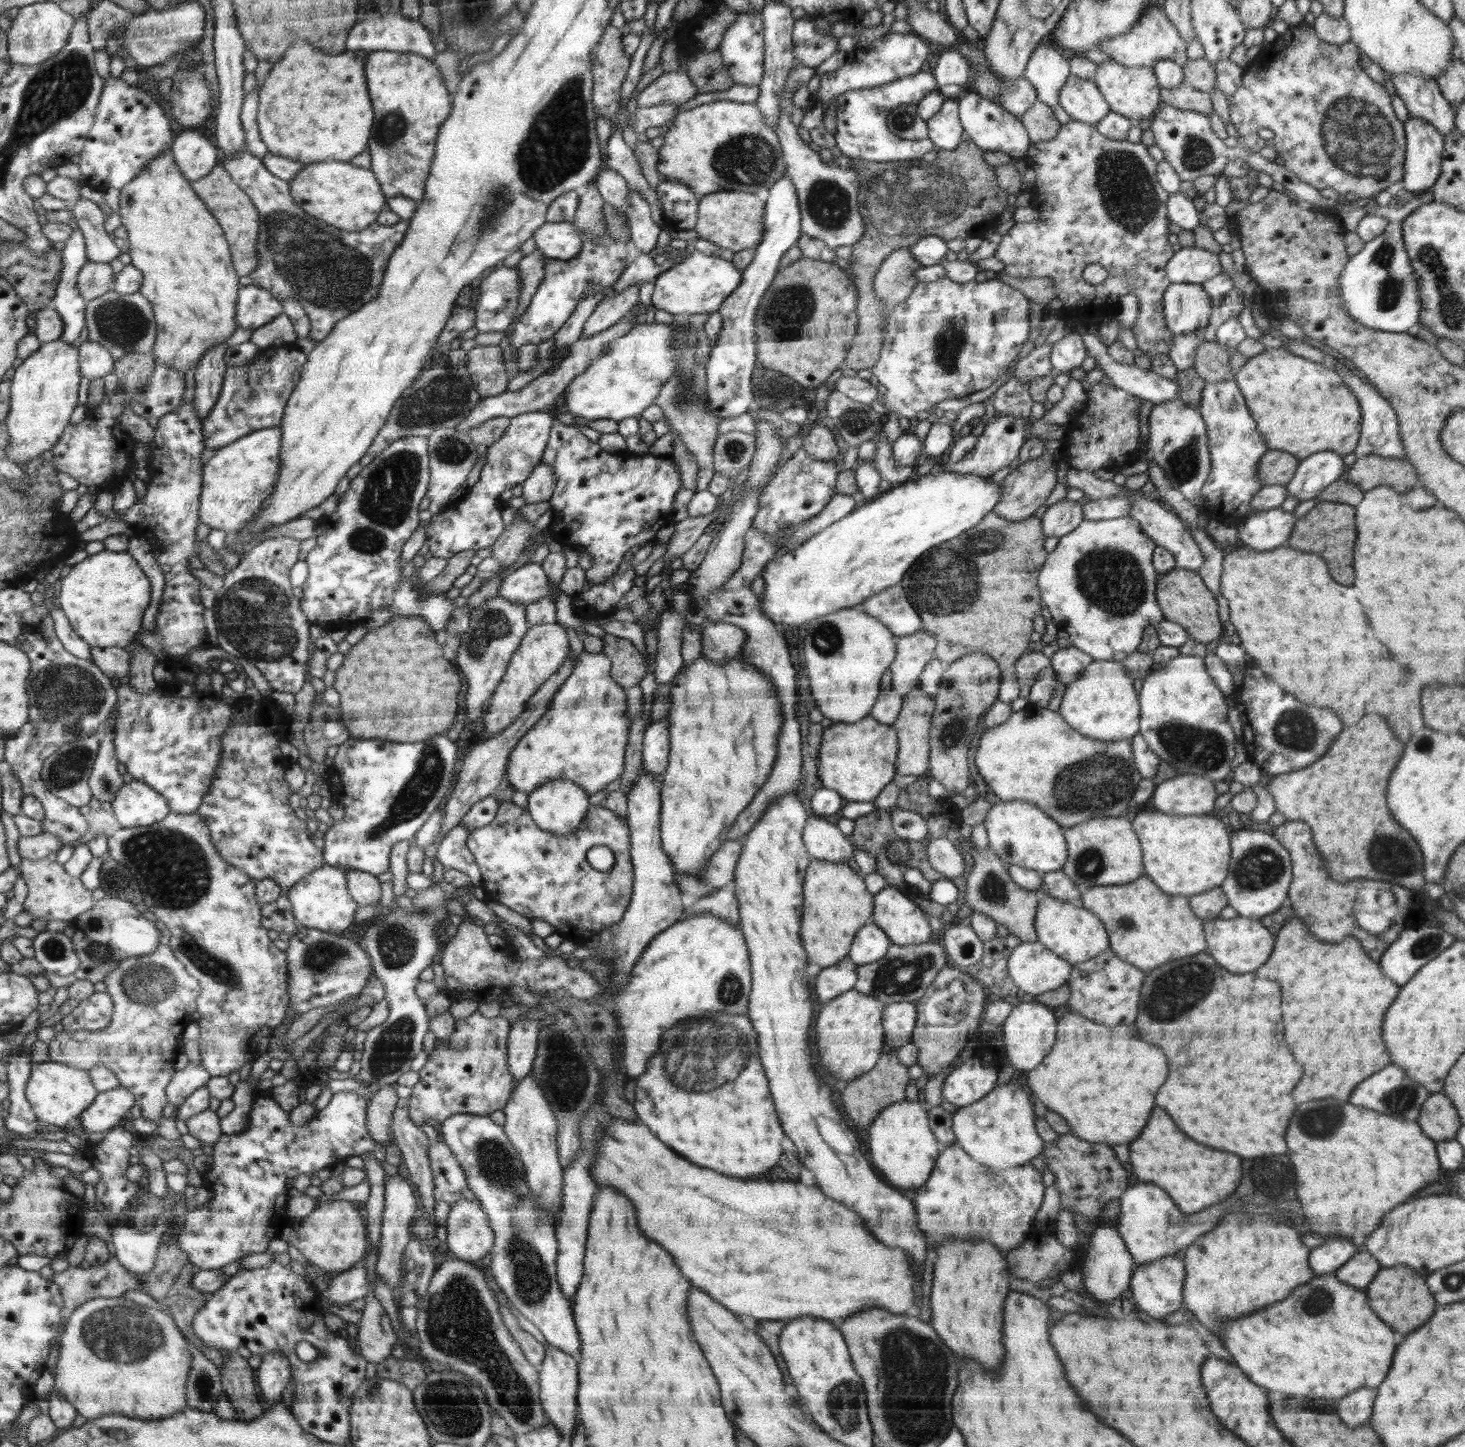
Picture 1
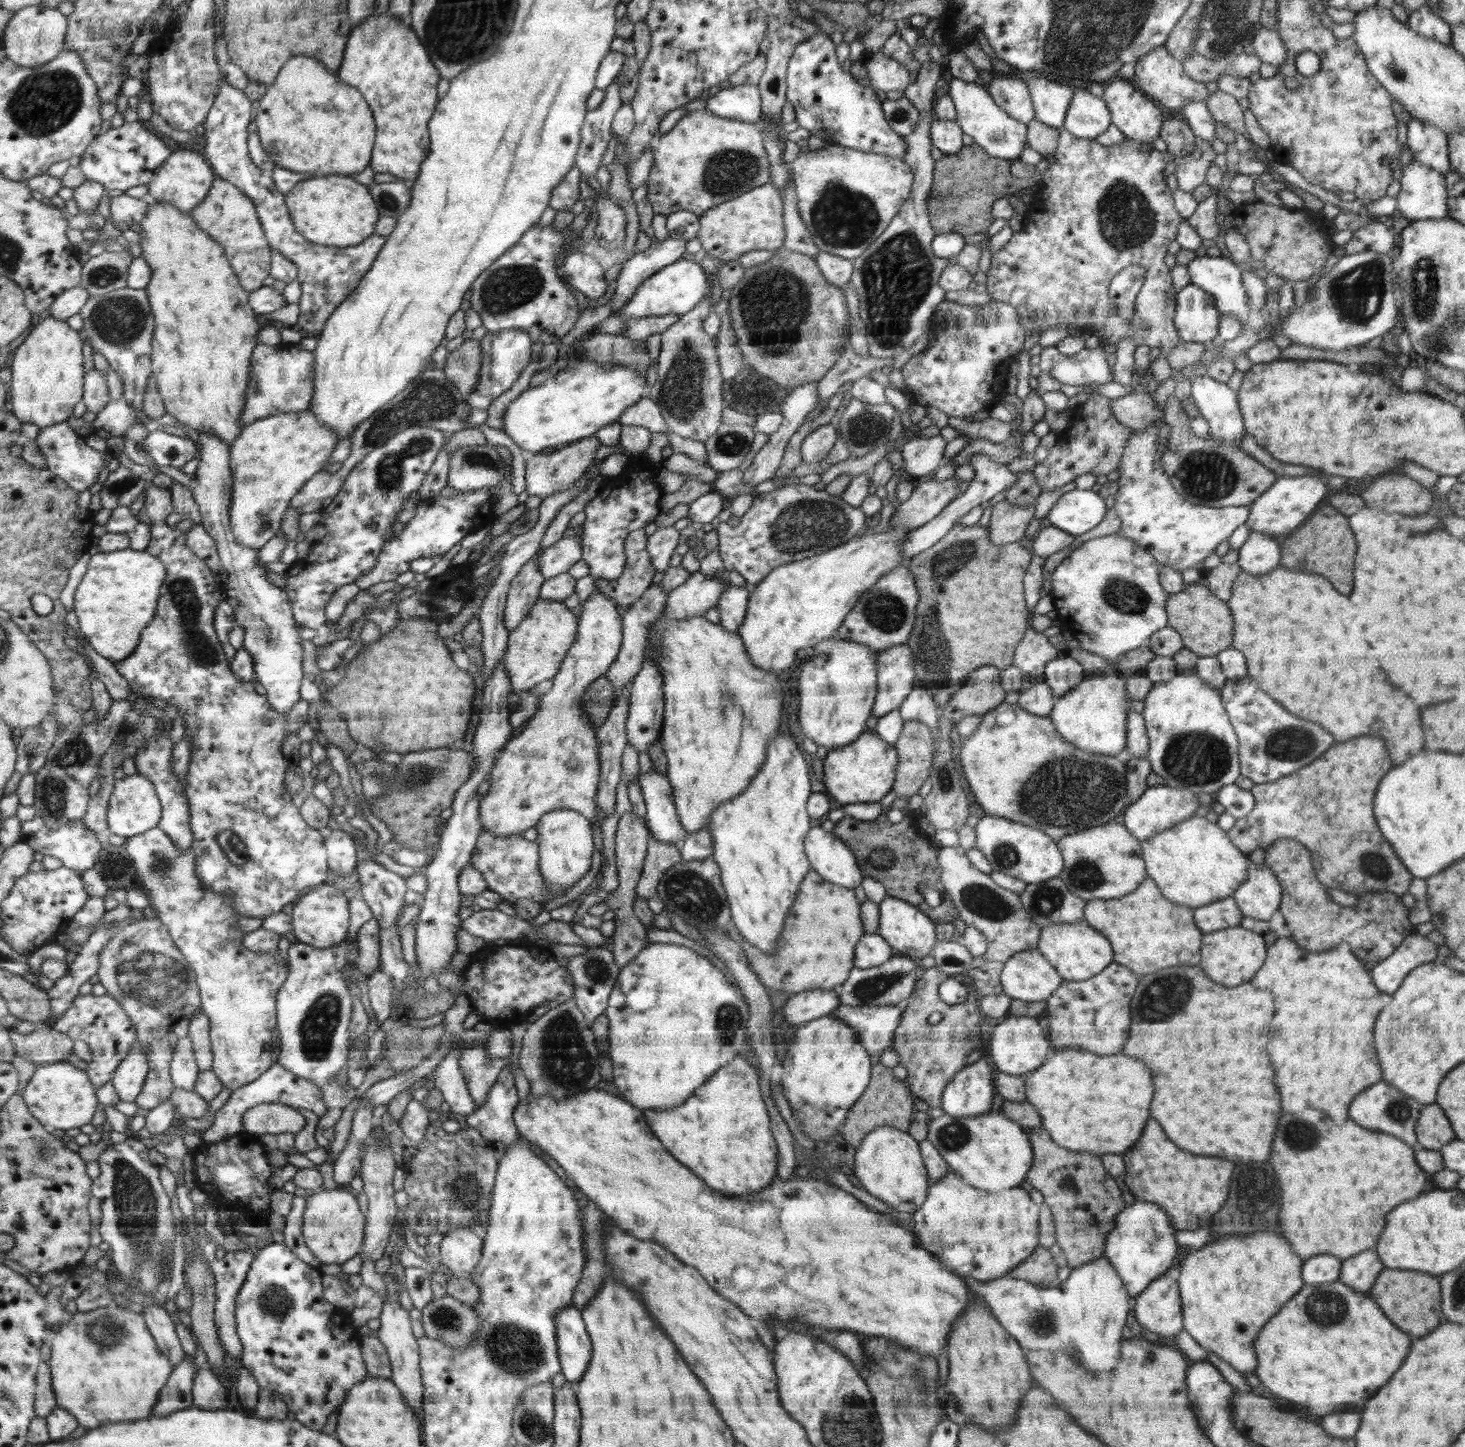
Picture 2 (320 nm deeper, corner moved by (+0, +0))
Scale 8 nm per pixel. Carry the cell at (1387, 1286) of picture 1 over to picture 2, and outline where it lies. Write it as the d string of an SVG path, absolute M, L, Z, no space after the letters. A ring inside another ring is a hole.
M1382 1270L1382 1274L1376 1278L1370 1296L1378 1302L1378 1306L1384 1310L1384 1314L1400 1328L1408 1330L1408 1334L1416 1336L1426 1336L1432 1332L1440 1320L1440 1284L1438 1276L1428 1276L1422 1272L1414 1270ZM1406 1310L1408 1310L1408 1320L1406 1320Z

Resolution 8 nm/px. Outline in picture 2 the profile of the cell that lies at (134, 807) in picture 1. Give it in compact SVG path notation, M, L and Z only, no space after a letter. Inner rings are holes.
M134 773L125 775L118 779L113 786L111 797L107 806L107 828L118 836L124 836L127 839L130 836L136 836L154 828L160 820L160 802L158 794L154 792L152 781L144 775Z

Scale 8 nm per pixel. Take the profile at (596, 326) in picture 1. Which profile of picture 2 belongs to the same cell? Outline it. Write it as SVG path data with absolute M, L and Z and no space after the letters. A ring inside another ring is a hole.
M669 236L666 240L652 242L645 252L632 256L617 276L618 286L612 303L612 315L617 316L617 312L625 307L642 281L681 260L686 252L686 243L687 240Z

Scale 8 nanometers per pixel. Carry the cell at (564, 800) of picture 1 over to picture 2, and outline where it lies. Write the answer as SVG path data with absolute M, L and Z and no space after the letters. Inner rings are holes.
M569 808L553 810L541 817L535 828L540 847L540 871L545 876L545 886L551 892L568 891L590 870L593 852L593 826L590 818Z

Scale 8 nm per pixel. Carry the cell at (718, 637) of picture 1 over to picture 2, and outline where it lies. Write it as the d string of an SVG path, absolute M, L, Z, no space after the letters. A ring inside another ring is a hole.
M730 585L725 593L722 593L721 600L717 604L720 626L738 635L747 614L750 594L749 587L736 585Z

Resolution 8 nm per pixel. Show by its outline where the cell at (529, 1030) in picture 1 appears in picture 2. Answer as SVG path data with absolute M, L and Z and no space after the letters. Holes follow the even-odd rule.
M506 1065L498 1074L484 1105L465 1121L465 1126L476 1128L482 1138L492 1144L496 1141L506 1146L516 1143L519 1134L512 1118L516 1106L520 1104L520 1098L510 1067Z

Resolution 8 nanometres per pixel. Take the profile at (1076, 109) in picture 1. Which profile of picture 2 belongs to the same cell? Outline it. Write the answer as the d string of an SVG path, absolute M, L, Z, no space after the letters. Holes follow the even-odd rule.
M1075 89L1062 128L1078 138L1094 138L1106 133L1111 115L1106 101L1087 89Z

